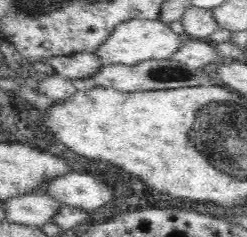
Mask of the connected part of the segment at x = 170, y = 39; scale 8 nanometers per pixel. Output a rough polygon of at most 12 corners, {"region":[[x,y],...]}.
{"region":[[129,20],[96,54],[115,65],[171,60],[185,34]]}

